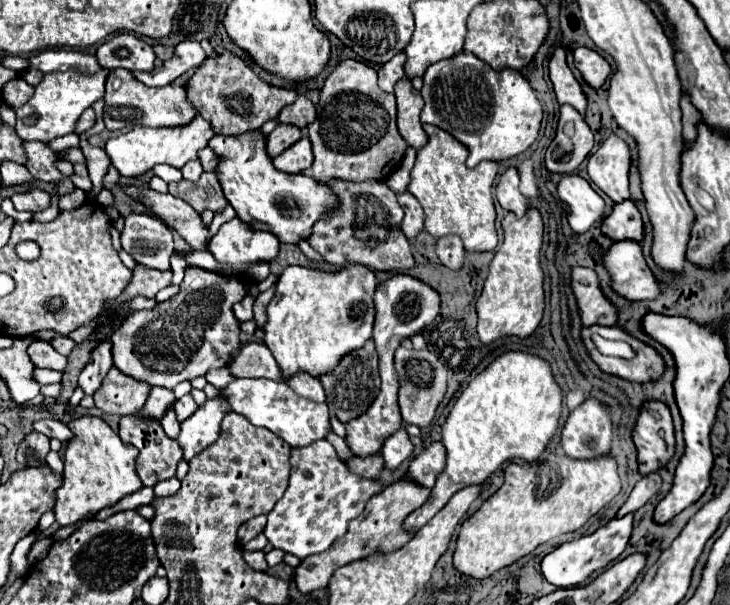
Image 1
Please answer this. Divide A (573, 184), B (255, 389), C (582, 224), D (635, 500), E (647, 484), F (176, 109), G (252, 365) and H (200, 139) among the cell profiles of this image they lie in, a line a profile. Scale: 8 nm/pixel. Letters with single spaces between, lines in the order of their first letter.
A C
B
D E
F
G
H

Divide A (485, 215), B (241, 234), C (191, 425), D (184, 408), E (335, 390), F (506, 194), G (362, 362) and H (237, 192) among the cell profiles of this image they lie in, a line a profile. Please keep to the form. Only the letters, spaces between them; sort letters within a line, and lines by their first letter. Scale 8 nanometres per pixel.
A
B
C
D
E G
F
H

